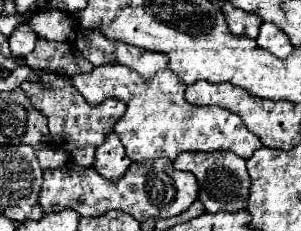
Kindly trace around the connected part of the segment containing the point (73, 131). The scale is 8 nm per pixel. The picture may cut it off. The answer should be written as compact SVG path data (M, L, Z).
M39 71L37 75L43 85L21 83L21 89L27 93L35 109L49 119L49 133L55 145L67 153L73 151L75 147L87 147L87 145L99 147L105 141L105 137L113 133L113 125L117 123L117 119L125 113L125 103L121 103L119 99L105 99L105 103L91 105L85 101L85 97L81 97L81 93L71 83L65 83L63 75L47 71L45 73Z

